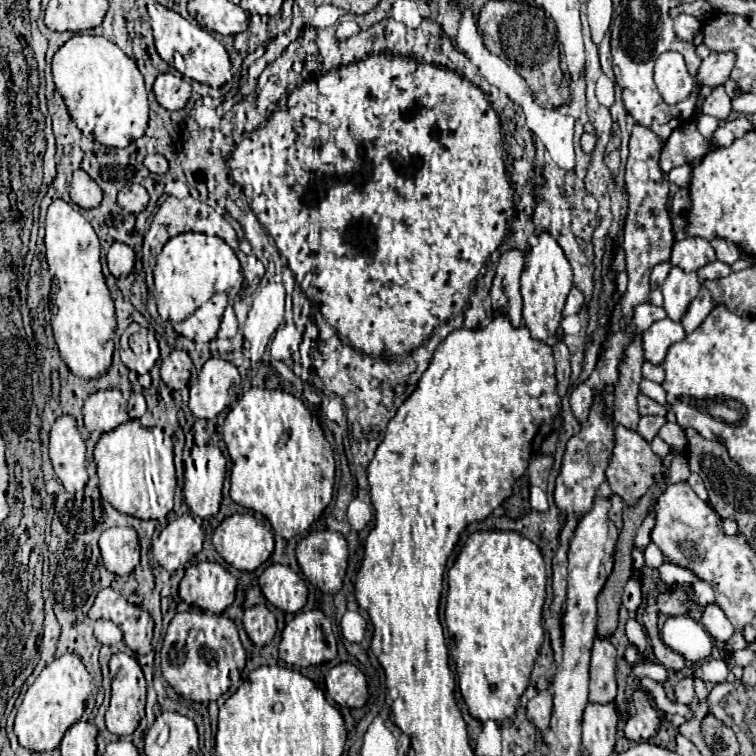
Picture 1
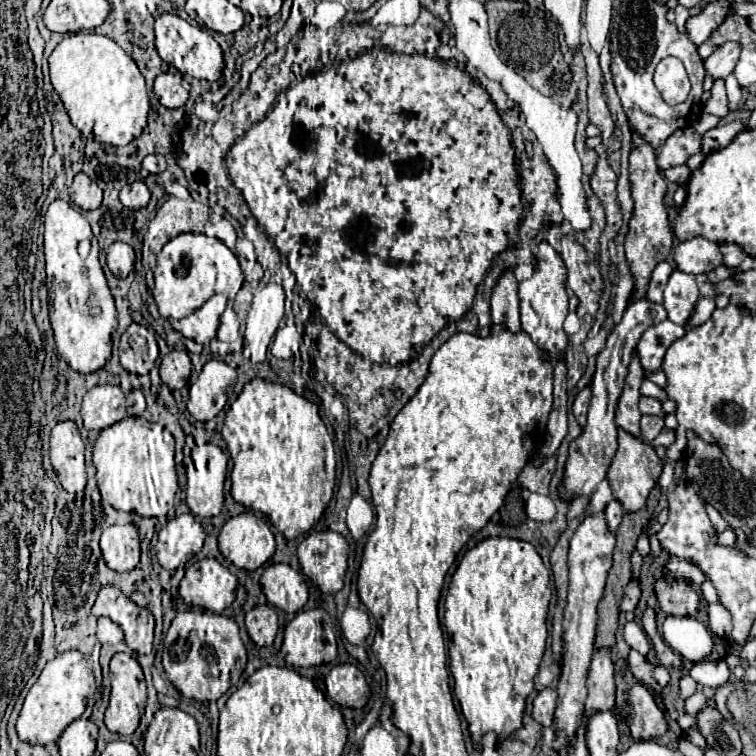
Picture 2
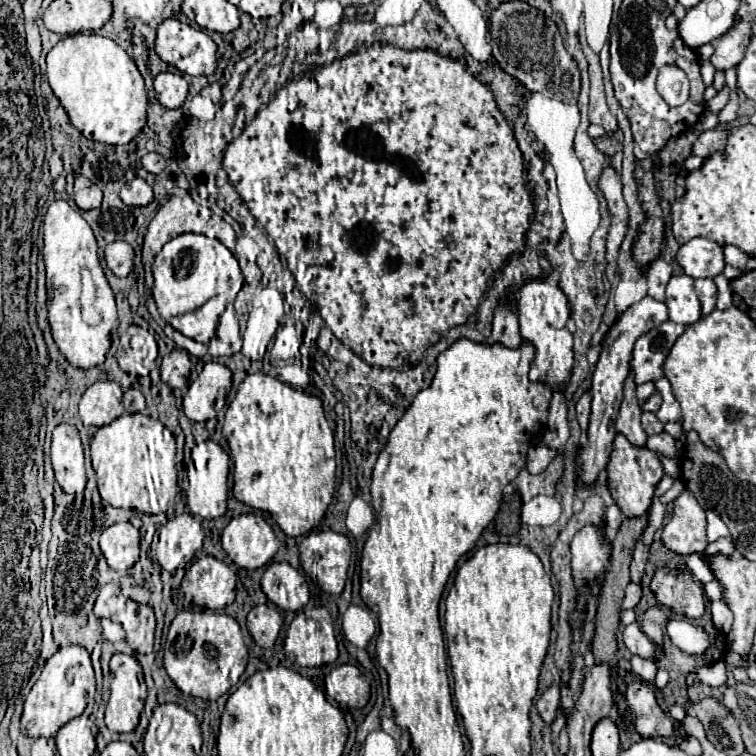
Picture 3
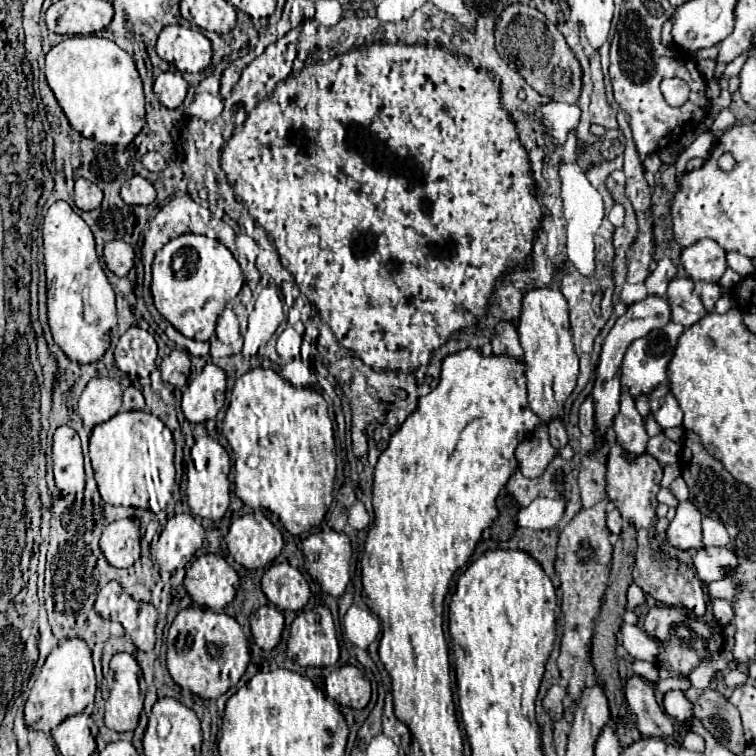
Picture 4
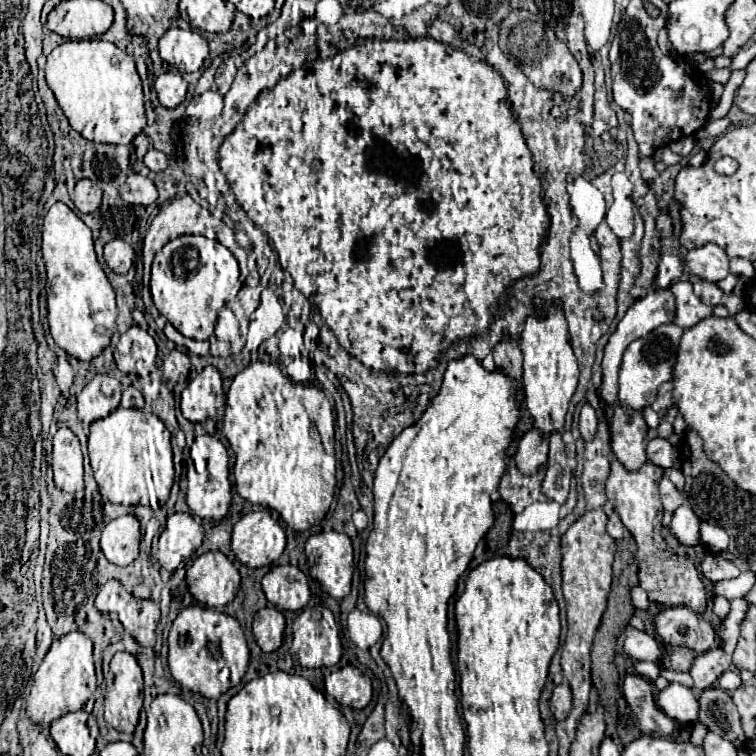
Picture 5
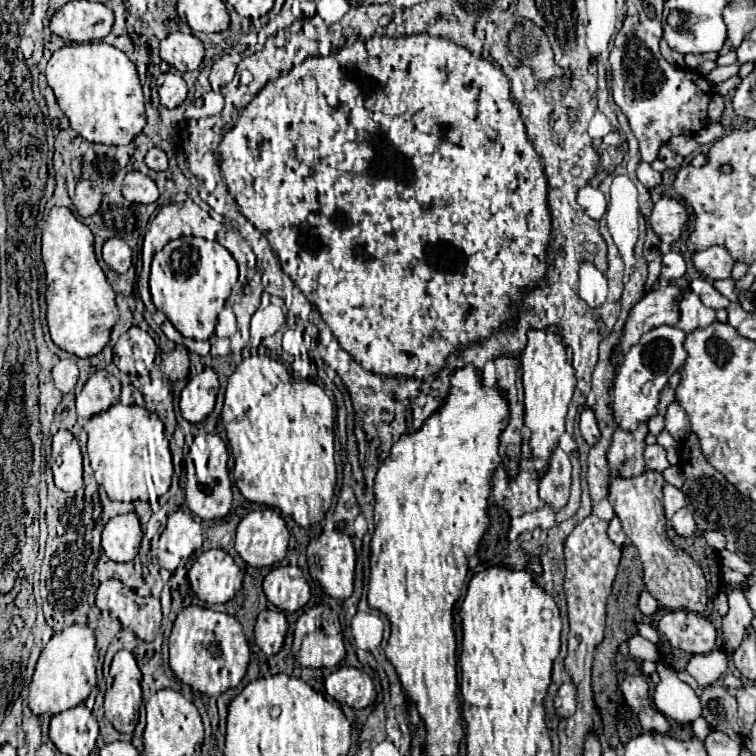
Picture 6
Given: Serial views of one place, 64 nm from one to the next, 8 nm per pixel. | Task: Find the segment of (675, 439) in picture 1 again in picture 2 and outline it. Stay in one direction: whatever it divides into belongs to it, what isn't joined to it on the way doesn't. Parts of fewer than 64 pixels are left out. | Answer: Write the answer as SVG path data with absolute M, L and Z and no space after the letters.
M664 428L652 442L650 442L650 446L654 446L654 448L658 448L658 446L664 446L664 448L670 448L670 444L674 442L674 432L672 430L668 430L668 428Z

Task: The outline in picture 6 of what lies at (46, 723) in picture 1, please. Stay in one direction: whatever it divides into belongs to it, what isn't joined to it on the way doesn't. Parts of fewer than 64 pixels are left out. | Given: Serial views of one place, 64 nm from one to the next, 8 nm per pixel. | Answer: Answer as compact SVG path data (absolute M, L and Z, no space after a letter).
M72 624L62 632L56 632L48 644L44 644L40 658L34 668L34 676L30 682L28 706L36 716L40 714L58 714L80 702L84 702L90 690L96 686L96 636L90 626Z

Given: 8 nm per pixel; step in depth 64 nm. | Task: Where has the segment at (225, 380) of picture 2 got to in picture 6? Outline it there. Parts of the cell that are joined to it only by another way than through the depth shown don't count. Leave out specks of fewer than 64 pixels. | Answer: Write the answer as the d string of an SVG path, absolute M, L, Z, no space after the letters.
M206 368L204 372L196 374L182 390L180 414L192 424L206 420L206 416L210 416L214 410L218 388L218 376L214 370Z

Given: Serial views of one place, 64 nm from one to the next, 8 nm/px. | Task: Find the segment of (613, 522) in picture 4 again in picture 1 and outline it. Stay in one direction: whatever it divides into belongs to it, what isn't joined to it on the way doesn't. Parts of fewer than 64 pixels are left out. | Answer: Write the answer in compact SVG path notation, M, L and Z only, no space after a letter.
M612 496L610 498L610 520L616 524L616 528L620 530L622 528L622 508L624 508L624 502L620 500L620 496Z

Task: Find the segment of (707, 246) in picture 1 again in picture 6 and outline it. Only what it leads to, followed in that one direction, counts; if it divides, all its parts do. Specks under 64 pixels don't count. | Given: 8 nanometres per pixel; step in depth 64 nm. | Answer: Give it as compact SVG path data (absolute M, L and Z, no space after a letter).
M712 246L704 252L696 252L694 254L694 266L696 270L710 278L710 280L726 280L732 274L734 268L734 258L726 248L720 246Z

